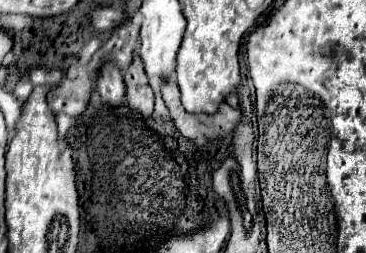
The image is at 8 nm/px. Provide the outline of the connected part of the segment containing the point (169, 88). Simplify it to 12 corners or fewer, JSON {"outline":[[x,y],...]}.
{"outline":[[175,78],[161,84],[177,130],[189,138],[215,140],[231,134],[241,112],[221,104],[215,116],[187,114]]}

